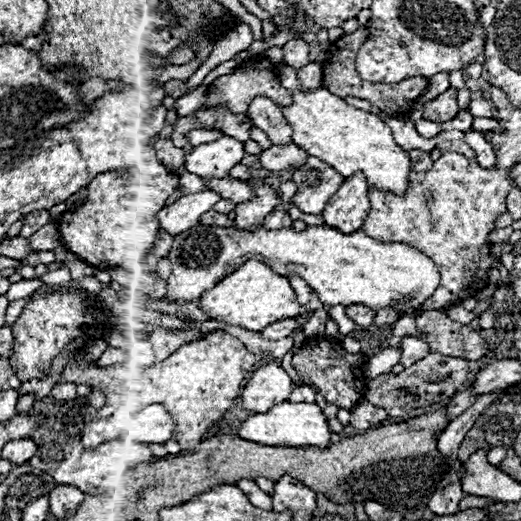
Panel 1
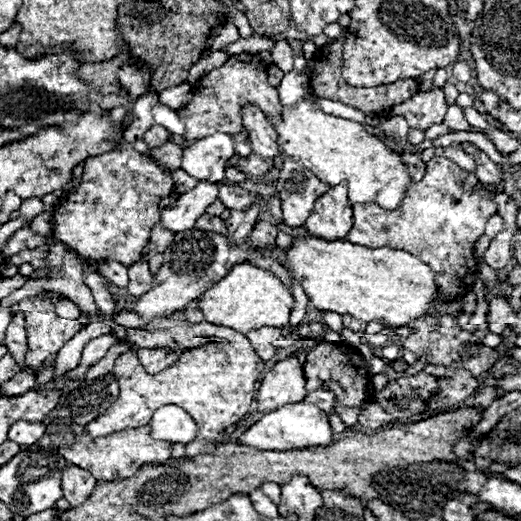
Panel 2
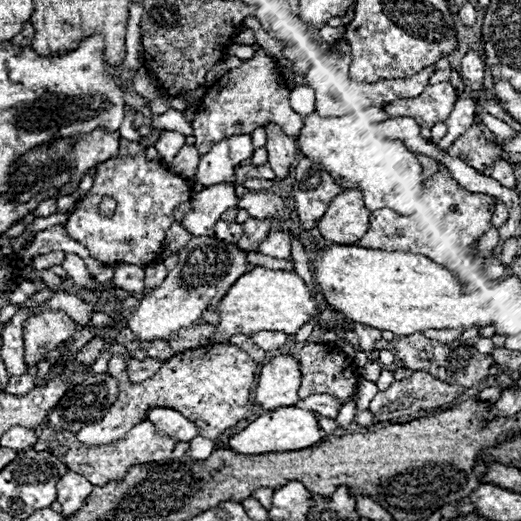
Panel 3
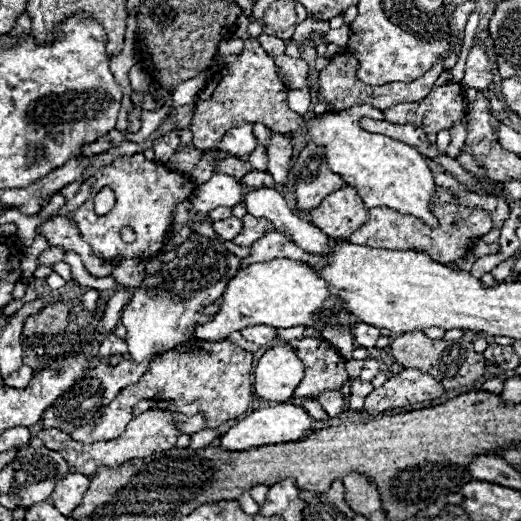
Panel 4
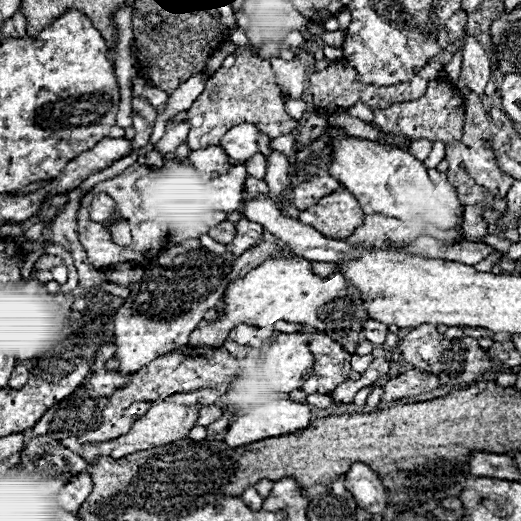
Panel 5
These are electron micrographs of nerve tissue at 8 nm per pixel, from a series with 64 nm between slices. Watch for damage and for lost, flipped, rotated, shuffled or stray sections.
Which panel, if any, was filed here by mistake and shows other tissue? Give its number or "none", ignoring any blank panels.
none

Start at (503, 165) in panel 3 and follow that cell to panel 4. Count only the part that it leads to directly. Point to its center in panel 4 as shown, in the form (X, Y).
(515, 191)

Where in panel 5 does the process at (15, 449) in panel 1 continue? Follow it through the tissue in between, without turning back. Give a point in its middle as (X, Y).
(13, 444)

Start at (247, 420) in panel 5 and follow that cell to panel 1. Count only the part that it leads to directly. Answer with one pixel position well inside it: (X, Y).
(291, 425)

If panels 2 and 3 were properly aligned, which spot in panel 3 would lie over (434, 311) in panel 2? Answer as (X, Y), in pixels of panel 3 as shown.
(448, 315)

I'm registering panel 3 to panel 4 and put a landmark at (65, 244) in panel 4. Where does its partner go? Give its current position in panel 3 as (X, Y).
(69, 248)

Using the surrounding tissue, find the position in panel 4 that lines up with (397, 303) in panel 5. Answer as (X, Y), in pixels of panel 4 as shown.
(391, 308)

